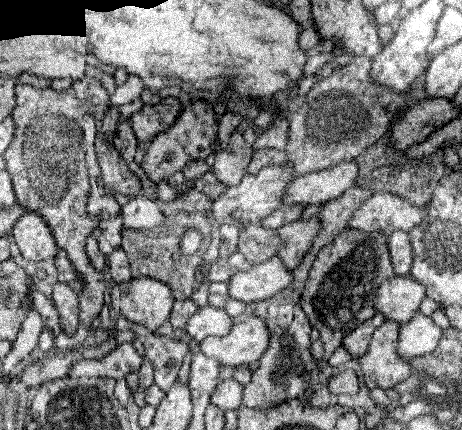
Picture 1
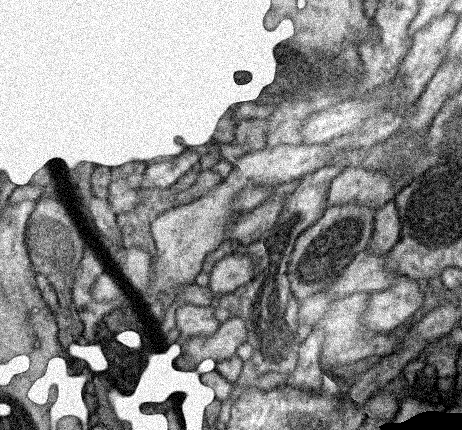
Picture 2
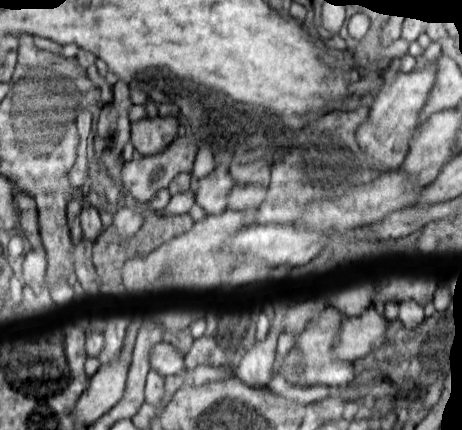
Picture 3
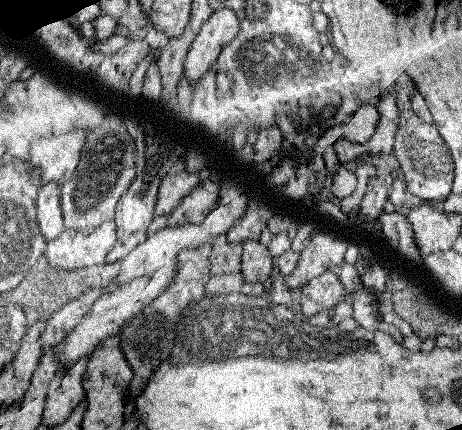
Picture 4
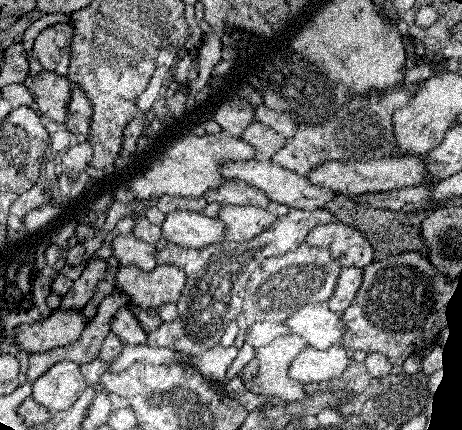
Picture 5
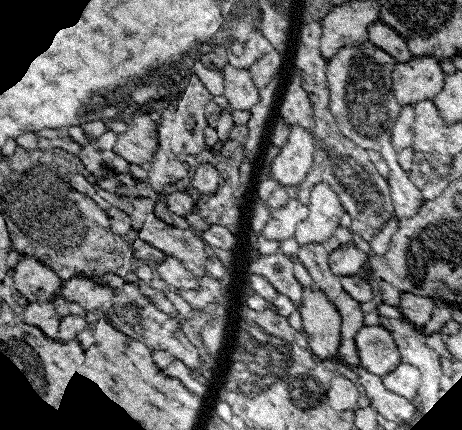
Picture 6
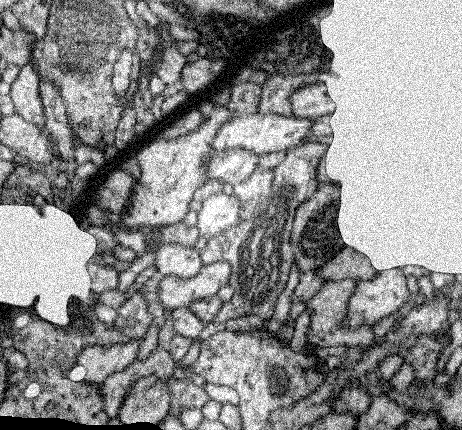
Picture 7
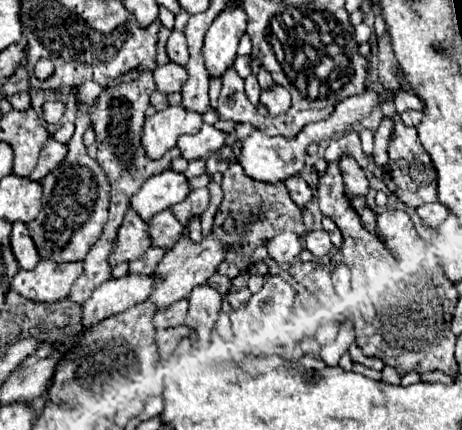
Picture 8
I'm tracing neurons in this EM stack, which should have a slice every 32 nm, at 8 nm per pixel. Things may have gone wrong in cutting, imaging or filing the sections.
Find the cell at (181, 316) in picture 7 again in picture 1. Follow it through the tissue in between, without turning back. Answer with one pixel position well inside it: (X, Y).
(229, 395)

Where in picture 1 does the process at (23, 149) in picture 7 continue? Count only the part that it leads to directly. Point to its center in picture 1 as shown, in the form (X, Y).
(36, 242)

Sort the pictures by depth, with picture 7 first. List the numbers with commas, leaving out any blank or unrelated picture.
7, 2, 4, 5, 3, 6, 8, 1

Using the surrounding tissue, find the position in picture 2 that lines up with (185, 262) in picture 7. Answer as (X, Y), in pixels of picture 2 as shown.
(201, 323)

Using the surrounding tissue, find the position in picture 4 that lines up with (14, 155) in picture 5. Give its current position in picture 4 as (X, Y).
(426, 153)

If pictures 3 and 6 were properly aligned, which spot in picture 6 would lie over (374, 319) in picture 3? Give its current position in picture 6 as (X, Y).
(454, 80)

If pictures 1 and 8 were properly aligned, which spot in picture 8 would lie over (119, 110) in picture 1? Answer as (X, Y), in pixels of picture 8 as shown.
(340, 328)

